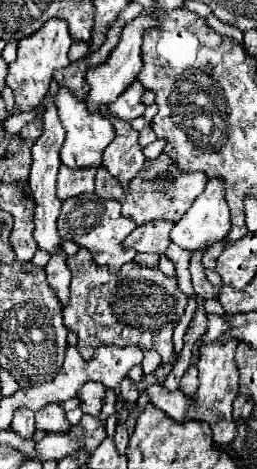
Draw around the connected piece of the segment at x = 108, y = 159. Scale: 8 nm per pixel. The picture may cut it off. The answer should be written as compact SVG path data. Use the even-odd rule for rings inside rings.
M112 118L112 126L116 138L104 150L102 168L106 168L110 176L116 178L126 190L128 184L138 176L146 158L142 156L142 150L138 146L138 132L132 130L128 122Z

